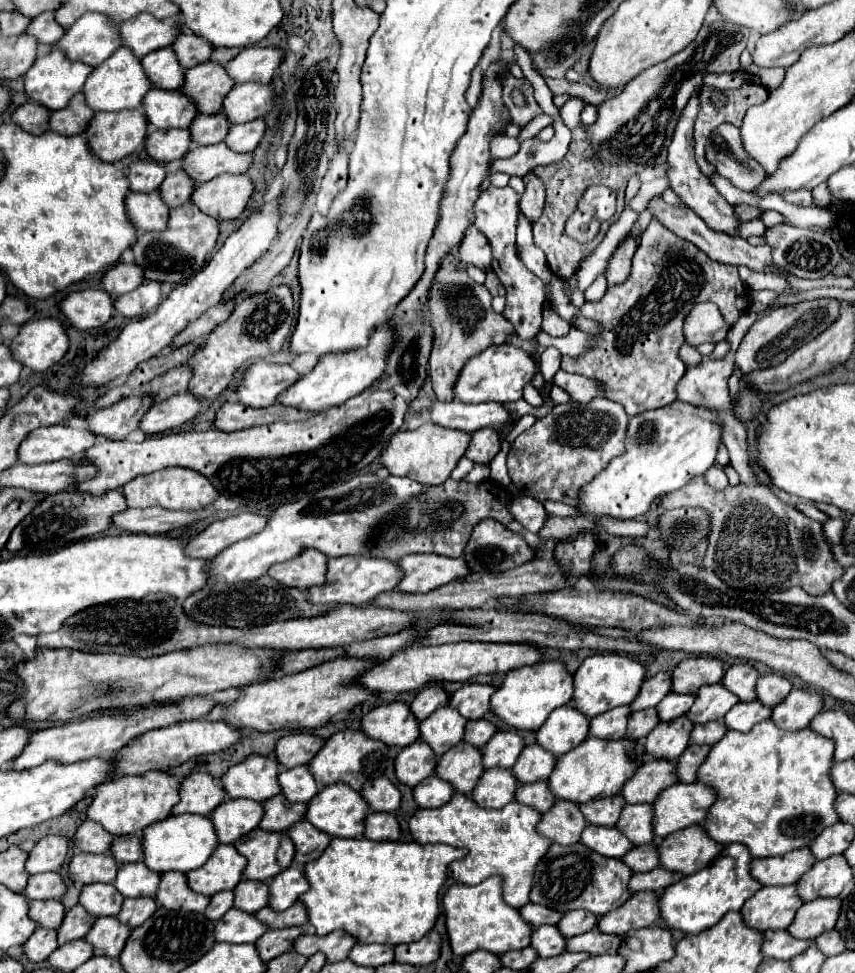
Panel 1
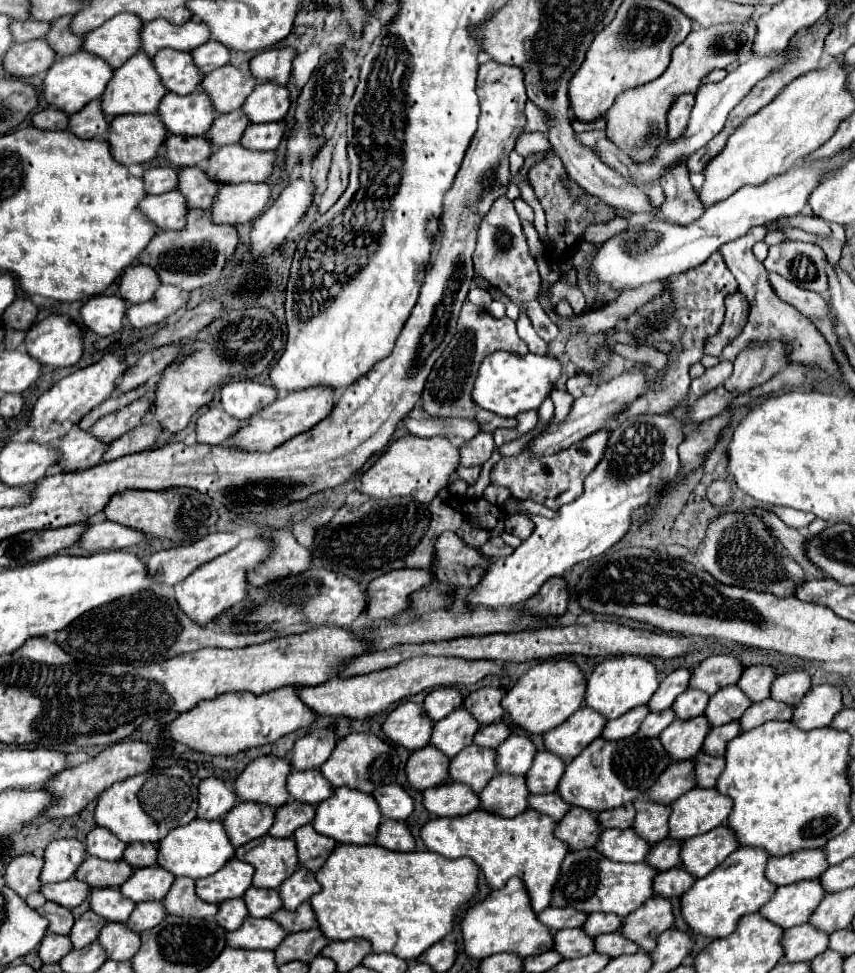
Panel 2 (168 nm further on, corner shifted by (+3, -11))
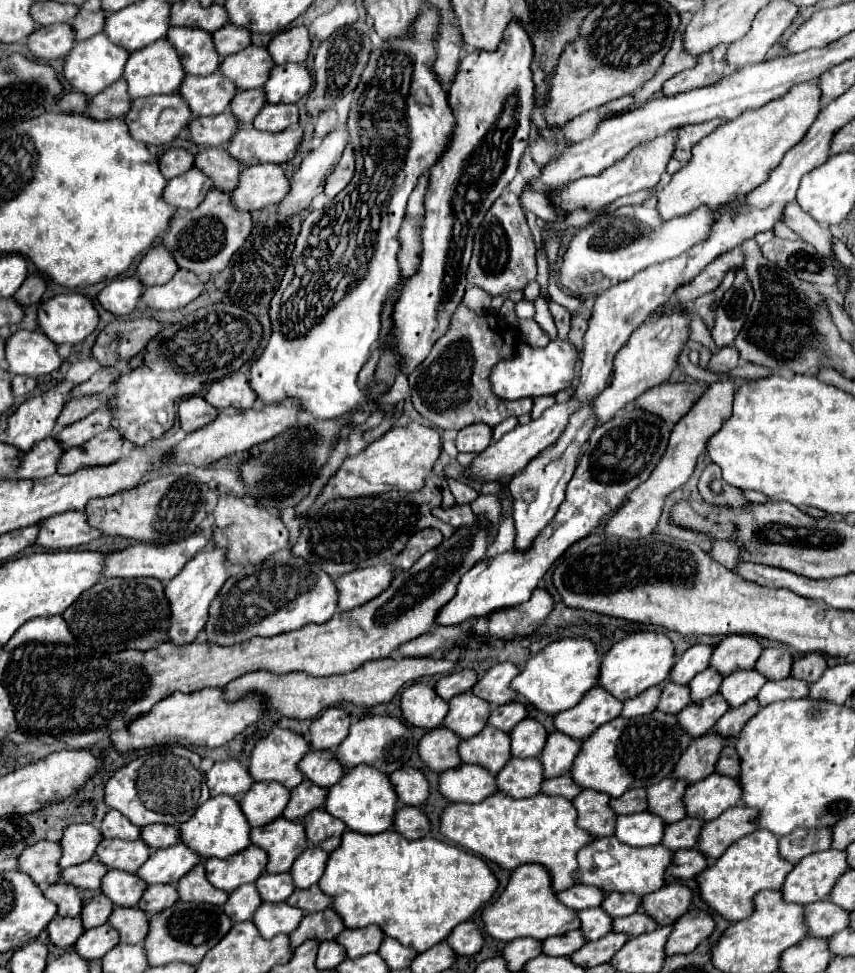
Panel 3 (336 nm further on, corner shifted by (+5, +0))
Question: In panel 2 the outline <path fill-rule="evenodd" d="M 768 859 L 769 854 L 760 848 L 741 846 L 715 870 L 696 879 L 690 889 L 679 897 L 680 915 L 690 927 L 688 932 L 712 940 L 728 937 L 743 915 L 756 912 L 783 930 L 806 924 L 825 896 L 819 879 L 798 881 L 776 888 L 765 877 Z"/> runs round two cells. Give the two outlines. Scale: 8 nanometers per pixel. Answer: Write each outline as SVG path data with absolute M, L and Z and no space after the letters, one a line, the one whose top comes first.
M740 847L723 861L715 870L708 873L701 879L696 879L695 883L690 886L688 891L685 891L680 896L680 915L686 921L691 935L703 935L712 940L730 936L736 928L737 921L743 915L756 913L760 907L764 906L776 891L776 885L770 883L765 877L765 870L769 854L760 848L745 848Z
M819 879L798 881L778 887L757 913L783 930L790 929L806 924L824 896Z

